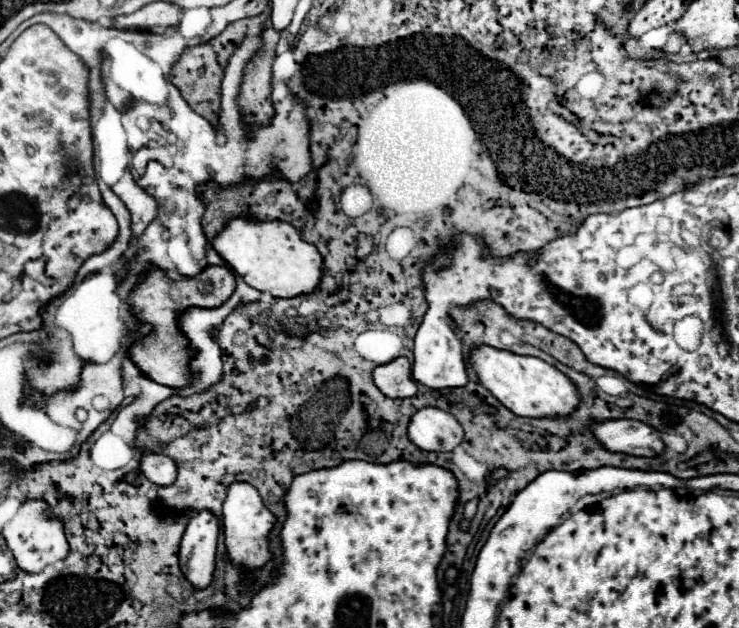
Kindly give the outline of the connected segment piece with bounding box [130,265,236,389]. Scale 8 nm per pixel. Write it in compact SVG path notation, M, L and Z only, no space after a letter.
M206 267L196 277L172 279L162 271L152 271L130 295L132 311L136 311L138 319L154 325L154 335L138 341L134 349L130 349L132 361L156 383L182 389L190 385L190 371L186 371L186 363L190 363L190 355L194 355L192 347L186 347L186 335L178 331L178 311L186 311L186 307L220 307L234 293L236 277L228 267Z

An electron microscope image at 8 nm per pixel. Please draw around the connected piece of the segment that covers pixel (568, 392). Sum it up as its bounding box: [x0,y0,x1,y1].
[472,345,580,419]

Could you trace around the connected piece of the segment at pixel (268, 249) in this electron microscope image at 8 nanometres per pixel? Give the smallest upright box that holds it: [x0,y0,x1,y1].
[212,219,324,297]

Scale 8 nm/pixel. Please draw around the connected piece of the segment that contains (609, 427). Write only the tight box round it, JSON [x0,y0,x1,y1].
[590,419,666,457]

